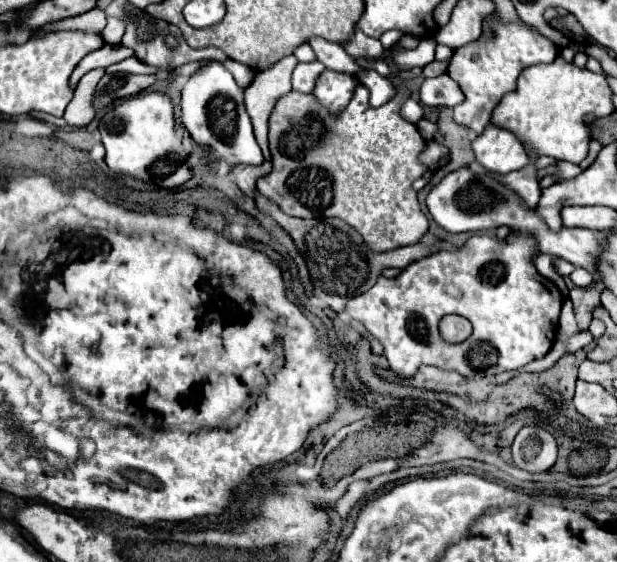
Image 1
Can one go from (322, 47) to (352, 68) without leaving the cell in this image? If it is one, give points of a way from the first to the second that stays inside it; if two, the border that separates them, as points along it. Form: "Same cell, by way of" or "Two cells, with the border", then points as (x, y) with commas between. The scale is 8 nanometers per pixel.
Same cell, by way of (338, 55)

